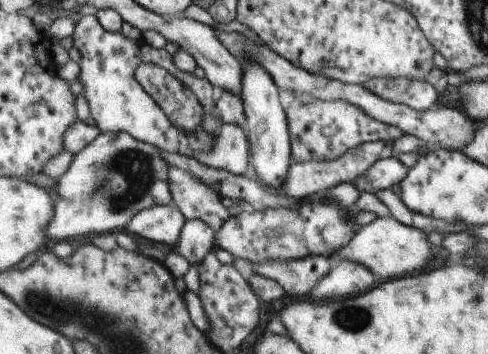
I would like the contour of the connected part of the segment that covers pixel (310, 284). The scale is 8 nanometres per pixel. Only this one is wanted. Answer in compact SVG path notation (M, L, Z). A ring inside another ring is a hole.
M306 256L302 260L252 264L254 274L275 280L292 296L310 296L310 290L332 270L333 262L325 256Z

